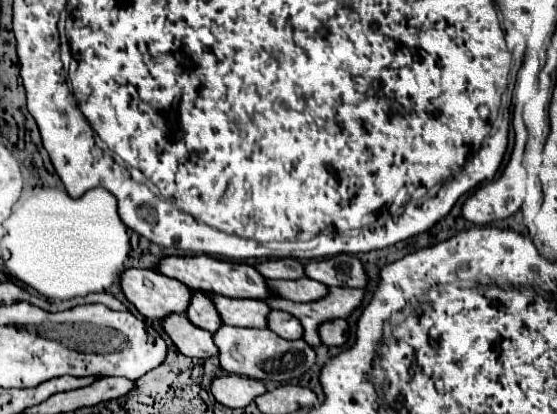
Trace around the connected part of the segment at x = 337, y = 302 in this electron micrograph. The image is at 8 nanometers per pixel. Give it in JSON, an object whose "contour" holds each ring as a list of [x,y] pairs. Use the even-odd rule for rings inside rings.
{"contour":[[[333,287],[325,299],[313,303],[295,303],[289,299],[265,299],[273,309],[287,311],[301,319],[303,325],[303,339],[311,347],[319,347],[319,327],[331,319],[347,319],[363,301],[365,289],[351,289],[351,287]]]}

